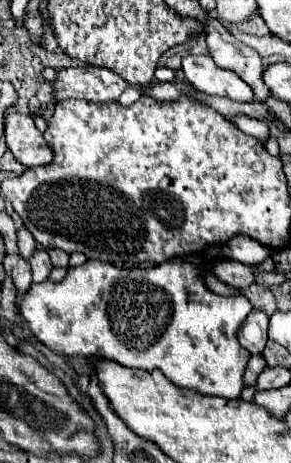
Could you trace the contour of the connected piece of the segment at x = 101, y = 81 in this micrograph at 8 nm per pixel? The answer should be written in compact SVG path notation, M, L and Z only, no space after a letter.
M65 68L57 72L57 80L53 82L53 98L85 98L91 102L109 102L119 100L125 88L127 82L107 68Z

